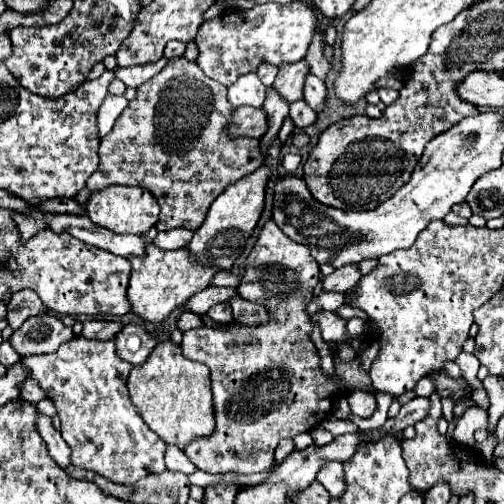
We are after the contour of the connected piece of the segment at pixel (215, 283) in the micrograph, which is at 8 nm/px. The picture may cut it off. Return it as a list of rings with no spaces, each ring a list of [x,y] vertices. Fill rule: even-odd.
[[[217,271],[213,281],[211,281],[211,287],[237,287],[239,285],[239,279],[233,275],[233,273],[223,273],[223,271]]]

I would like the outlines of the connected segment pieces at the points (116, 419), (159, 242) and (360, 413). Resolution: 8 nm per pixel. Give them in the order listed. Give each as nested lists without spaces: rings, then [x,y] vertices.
[[[73,337],[71,341],[63,343],[55,353],[21,357],[21,365],[29,369],[29,375],[37,379],[39,387],[53,401],[57,415],[61,419],[61,437],[67,441],[67,445],[73,451],[71,453],[73,465],[95,471],[101,477],[121,485],[131,485],[149,473],[165,471],[163,441],[159,441],[159,437],[155,437],[155,433],[145,425],[145,421],[139,417],[135,405],[129,401],[127,395],[125,383],[133,365],[123,361],[115,353],[113,341],[89,341],[83,337]]]
[[[171,229],[171,231],[159,231],[157,237],[151,241],[151,245],[159,249],[181,249],[191,241],[193,231],[189,229]]]
[[[351,391],[347,395],[347,401],[349,401],[349,407],[351,407],[351,413],[357,415],[357,417],[371,417],[375,407],[377,407],[375,395],[365,393],[365,391]]]

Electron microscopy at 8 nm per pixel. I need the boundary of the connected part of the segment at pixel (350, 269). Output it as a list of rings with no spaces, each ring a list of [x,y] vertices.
[[[347,265],[343,269],[337,269],[333,275],[329,277],[321,277],[321,285],[323,291],[335,291],[335,293],[347,293],[351,287],[357,285],[361,273],[357,269],[357,265]]]

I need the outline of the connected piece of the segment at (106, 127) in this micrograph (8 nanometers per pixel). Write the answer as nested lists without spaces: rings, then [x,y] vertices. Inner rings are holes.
[[[107,95],[105,97],[105,101],[103,101],[103,105],[99,107],[99,121],[101,121],[101,137],[105,137],[111,129],[113,129],[113,125],[115,125],[115,121],[117,121],[117,117],[121,115],[121,111],[127,107],[127,99],[125,97],[111,97],[111,95]]]

